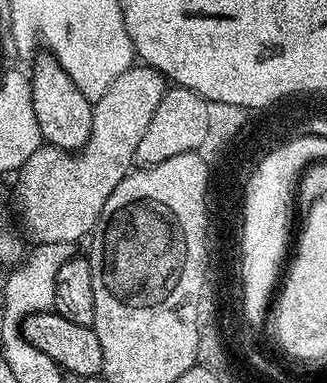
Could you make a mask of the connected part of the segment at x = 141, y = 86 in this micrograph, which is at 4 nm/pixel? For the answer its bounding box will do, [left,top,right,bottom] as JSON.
[18,66,168,245]

